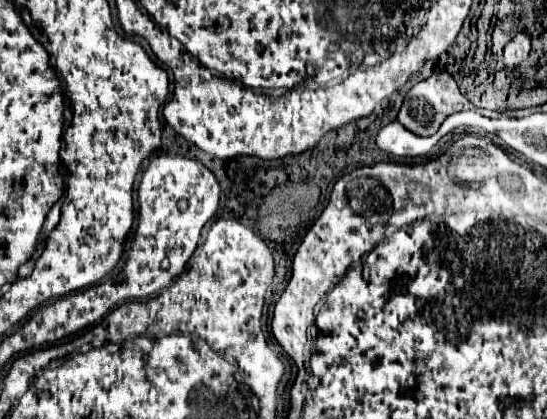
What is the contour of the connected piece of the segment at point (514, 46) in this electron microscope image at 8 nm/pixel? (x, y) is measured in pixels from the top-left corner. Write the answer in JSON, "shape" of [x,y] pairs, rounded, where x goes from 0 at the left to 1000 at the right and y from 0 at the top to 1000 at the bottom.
{"shape":[[[951,76],[947,86],[940,86],[925,110],[921,110],[921,153],[925,158],[947,158],[951,148],[958,148],[965,138],[971,117],[969,86],[962,76]]]}

